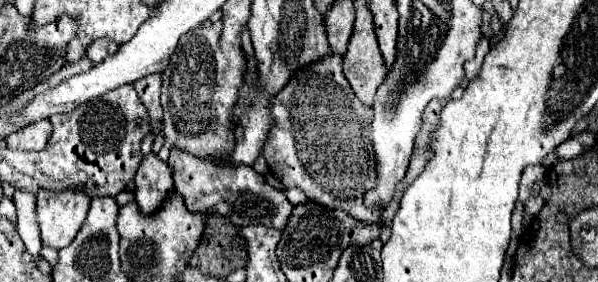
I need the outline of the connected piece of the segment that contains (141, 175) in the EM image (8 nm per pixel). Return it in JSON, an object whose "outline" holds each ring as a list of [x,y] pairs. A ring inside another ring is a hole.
{"outline":[[[154,152],[142,158],[142,164],[136,172],[134,182],[136,182],[136,188],[134,188],[136,202],[144,216],[154,214],[174,186],[170,166],[162,162]]]}

